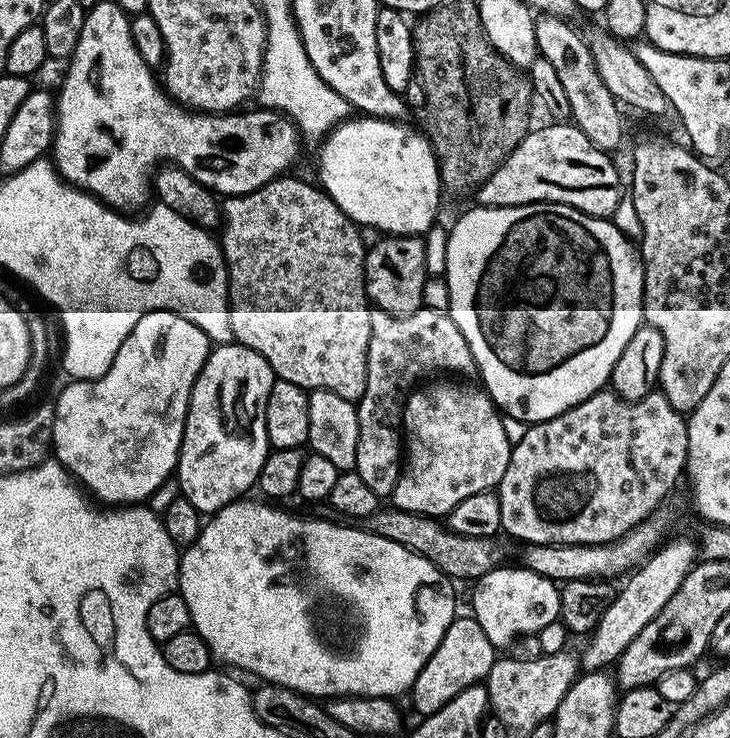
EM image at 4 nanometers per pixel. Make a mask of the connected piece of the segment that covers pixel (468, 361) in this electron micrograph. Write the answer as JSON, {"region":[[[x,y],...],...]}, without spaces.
{"region":[[[423,306],[412,313],[396,315],[373,307],[370,314],[366,390],[356,404],[358,458],[354,471],[358,478],[362,478],[362,482],[366,482],[366,486],[370,486],[370,490],[374,490],[374,494],[381,498],[391,497],[400,477],[402,421],[408,395],[421,382],[437,374],[457,372],[460,375],[457,377],[460,378],[477,375],[474,354],[470,354],[470,346],[466,338],[462,338],[462,330],[458,330],[452,313],[440,308]]]}

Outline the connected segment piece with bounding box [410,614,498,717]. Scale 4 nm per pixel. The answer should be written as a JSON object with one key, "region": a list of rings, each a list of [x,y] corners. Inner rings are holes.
{"region":[[[465,614],[452,621],[452,625],[446,630],[442,642],[430,654],[426,666],[418,674],[410,689],[412,704],[420,711],[421,717],[433,716],[446,702],[450,702],[462,690],[470,686],[487,681],[492,663],[498,658],[497,649],[486,638],[482,626],[471,615]]]}

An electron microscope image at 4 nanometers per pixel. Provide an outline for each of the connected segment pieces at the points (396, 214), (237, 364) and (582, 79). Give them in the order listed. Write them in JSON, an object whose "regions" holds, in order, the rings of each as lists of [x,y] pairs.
{"regions":[[[[361,115],[360,120],[349,118],[342,124],[336,125],[327,136],[323,137],[320,148],[320,180],[319,187],[328,193],[328,197],[341,208],[352,221],[364,228],[374,228],[377,233],[390,236],[420,236],[437,223],[436,211],[440,208],[440,196],[442,197],[442,185],[440,183],[440,168],[436,164],[436,153],[432,150],[432,144],[423,131],[415,132],[412,128],[400,124],[396,120],[378,120],[374,116]]],[[[238,343],[217,344],[209,351],[206,362],[192,387],[180,457],[176,463],[175,479],[180,482],[180,494],[201,514],[211,514],[241,499],[260,479],[260,471],[270,451],[266,434],[266,398],[270,398],[273,382],[272,368],[254,350]]],[[[537,15],[536,50],[541,57],[550,62],[551,66],[554,66],[554,71],[558,74],[563,89],[566,90],[571,123],[580,128],[582,134],[586,134],[586,138],[590,138],[594,147],[611,153],[612,148],[618,147],[620,139],[624,136],[624,120],[619,112],[621,109],[618,107],[618,101],[610,94],[610,90],[606,90],[594,66],[594,58],[585,37],[580,37],[568,24],[571,23],[559,16]]]]}

